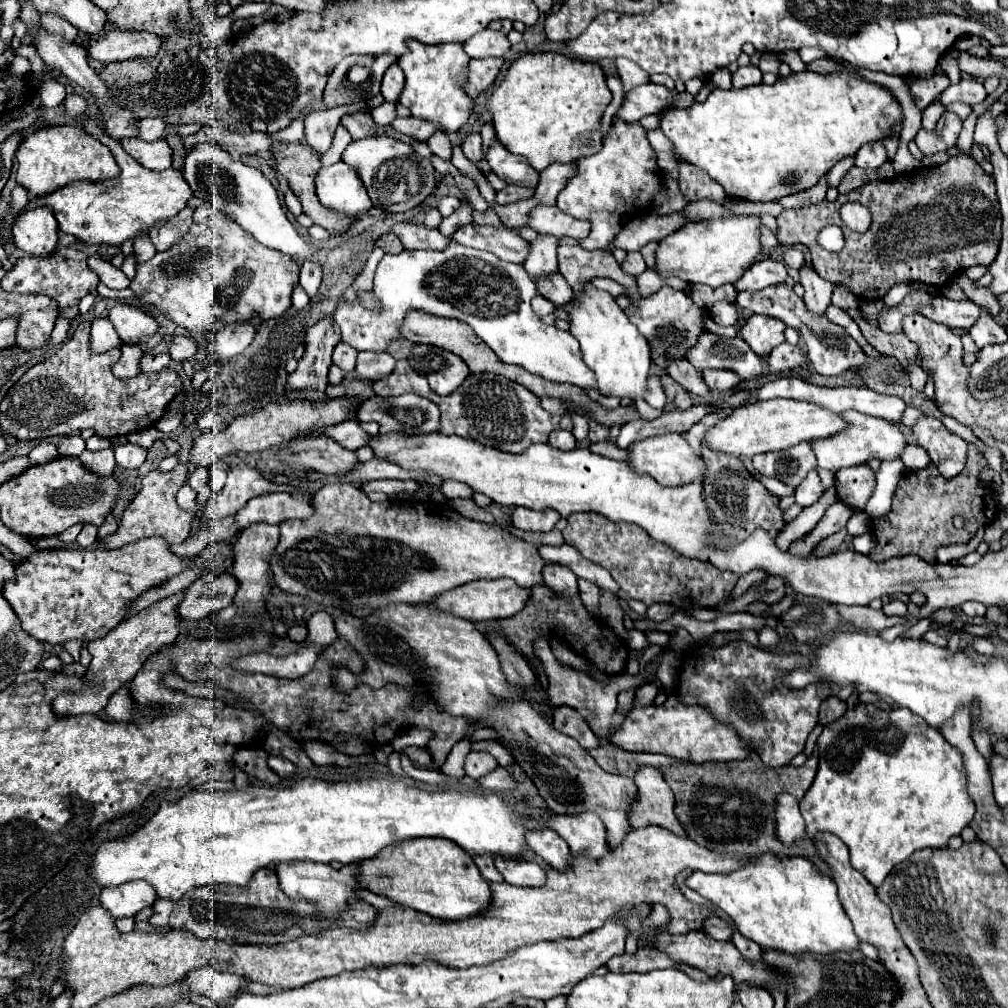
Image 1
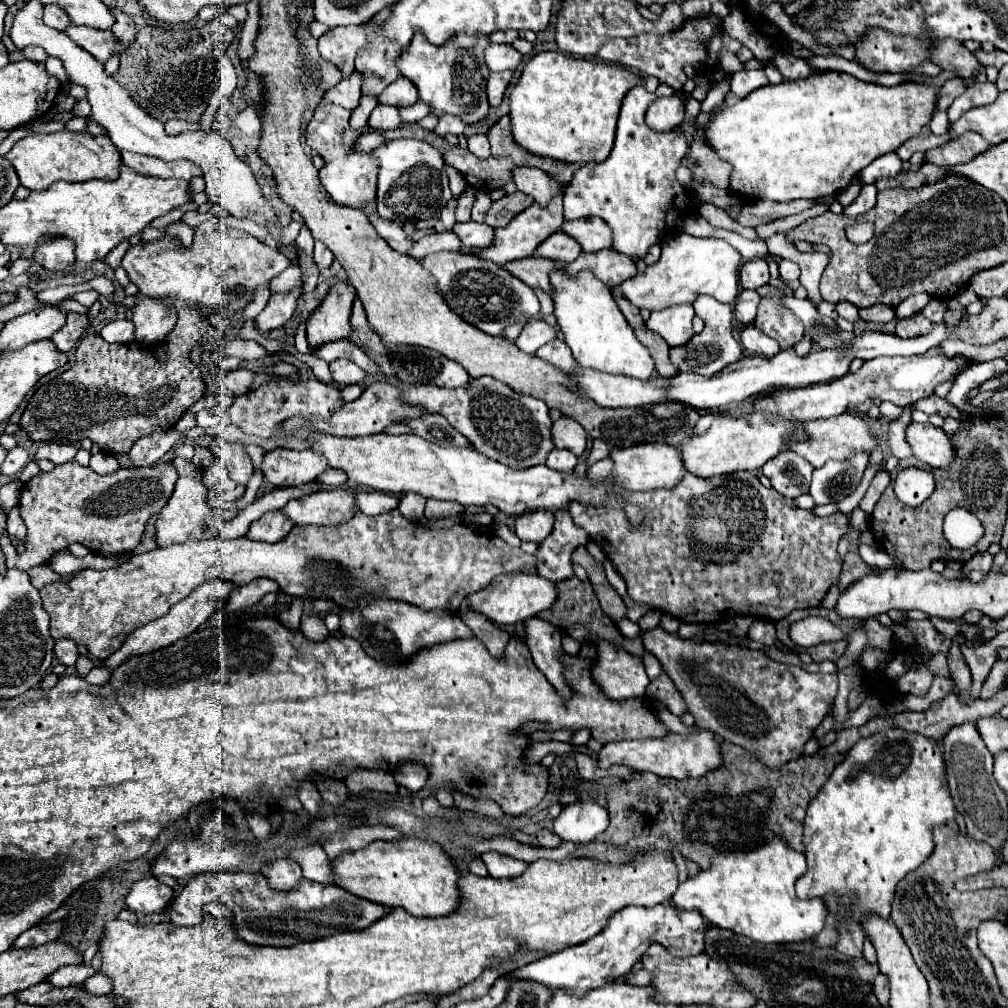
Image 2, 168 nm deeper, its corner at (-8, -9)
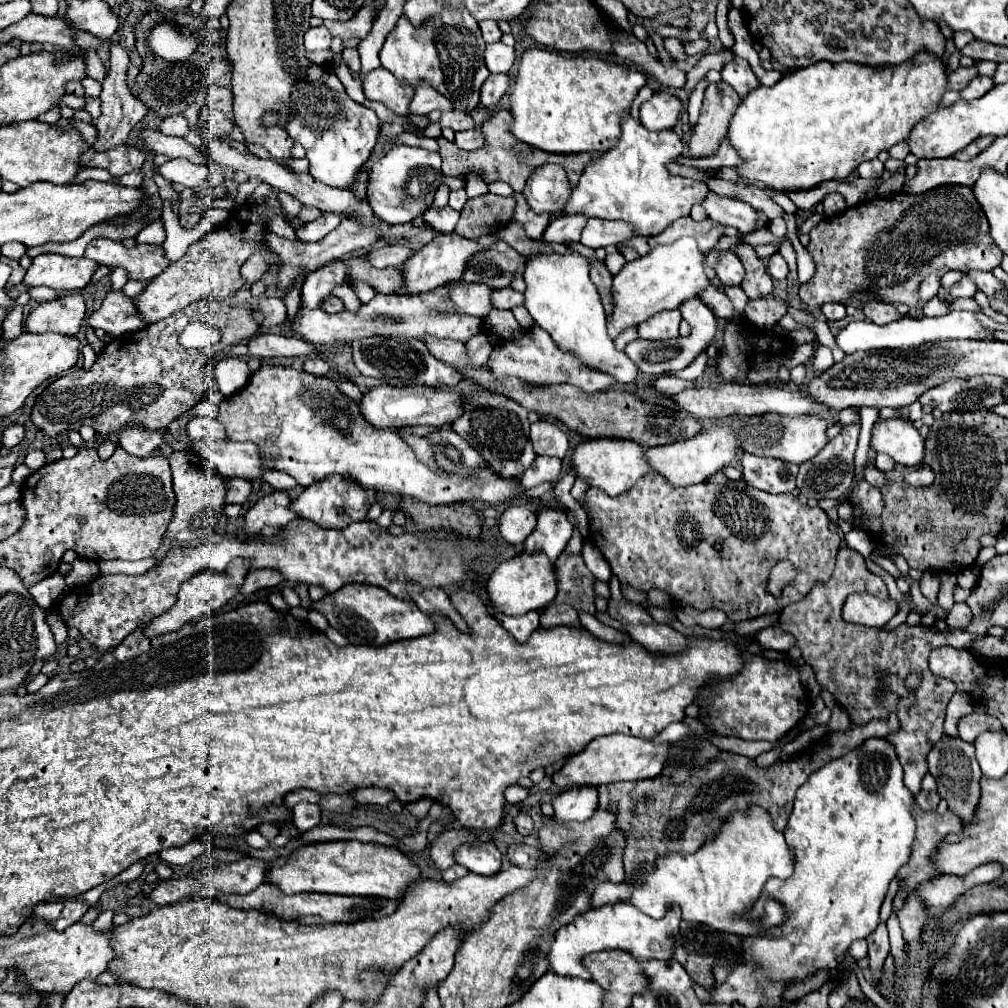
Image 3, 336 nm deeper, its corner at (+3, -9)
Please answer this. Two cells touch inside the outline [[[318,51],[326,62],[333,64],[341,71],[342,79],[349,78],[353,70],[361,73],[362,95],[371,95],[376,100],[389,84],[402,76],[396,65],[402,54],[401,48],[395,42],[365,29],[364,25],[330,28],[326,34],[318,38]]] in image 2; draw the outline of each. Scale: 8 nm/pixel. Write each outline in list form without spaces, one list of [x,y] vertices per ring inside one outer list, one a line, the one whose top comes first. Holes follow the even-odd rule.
[[[364,25],[330,28],[318,38],[319,54],[341,71],[342,79],[349,78],[356,54],[368,44],[369,32]]]
[[[373,31],[368,33],[368,44],[356,54],[353,65],[353,70],[362,74],[362,95],[378,100],[383,90],[402,76],[396,65],[401,54],[395,42]]]

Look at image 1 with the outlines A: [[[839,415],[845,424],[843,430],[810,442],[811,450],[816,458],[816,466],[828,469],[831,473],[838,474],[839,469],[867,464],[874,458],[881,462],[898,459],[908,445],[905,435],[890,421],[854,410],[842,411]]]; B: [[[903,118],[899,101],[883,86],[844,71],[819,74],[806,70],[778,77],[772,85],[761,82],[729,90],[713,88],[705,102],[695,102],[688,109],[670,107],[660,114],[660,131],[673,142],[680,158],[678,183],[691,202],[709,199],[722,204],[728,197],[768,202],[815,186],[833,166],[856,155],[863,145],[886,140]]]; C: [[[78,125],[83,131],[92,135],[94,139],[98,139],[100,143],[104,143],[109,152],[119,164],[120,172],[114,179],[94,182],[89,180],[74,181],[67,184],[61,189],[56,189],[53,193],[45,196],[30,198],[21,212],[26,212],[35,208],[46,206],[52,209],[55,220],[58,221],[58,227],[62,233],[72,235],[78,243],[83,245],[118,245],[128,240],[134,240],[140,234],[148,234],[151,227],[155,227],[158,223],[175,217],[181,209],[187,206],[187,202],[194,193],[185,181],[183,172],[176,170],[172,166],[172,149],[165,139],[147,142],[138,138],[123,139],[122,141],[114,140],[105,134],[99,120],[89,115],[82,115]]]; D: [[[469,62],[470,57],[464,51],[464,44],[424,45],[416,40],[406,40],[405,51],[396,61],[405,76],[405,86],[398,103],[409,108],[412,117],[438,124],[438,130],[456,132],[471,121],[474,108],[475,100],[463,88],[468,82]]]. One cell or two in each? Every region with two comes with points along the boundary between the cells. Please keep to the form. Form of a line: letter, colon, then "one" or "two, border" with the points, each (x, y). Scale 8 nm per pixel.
A: one
B: two, border (680, 160), (687, 160), (702, 168), (722, 187), (728, 196)
C: two, border (121, 141), (123, 148), (145, 167), (152, 170), (163, 170), (171, 166)
D: one

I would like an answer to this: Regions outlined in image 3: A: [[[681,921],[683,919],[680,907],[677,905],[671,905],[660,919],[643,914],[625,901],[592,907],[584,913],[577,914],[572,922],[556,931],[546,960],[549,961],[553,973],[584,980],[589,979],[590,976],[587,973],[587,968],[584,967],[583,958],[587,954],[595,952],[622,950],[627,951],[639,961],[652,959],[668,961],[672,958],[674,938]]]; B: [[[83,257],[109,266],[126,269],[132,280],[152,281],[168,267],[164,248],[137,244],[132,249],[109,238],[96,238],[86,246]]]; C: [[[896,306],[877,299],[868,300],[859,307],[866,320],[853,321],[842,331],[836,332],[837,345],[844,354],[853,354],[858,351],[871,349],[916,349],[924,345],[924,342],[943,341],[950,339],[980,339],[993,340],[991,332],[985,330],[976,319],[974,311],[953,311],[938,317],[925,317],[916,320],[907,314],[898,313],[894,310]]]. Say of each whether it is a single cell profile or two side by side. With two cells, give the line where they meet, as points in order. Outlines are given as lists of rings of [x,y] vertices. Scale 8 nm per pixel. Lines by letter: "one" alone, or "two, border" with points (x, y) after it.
A: one
B: one
C: two, border (902, 314), (898, 319), (885, 324), (875, 323), (866, 319)

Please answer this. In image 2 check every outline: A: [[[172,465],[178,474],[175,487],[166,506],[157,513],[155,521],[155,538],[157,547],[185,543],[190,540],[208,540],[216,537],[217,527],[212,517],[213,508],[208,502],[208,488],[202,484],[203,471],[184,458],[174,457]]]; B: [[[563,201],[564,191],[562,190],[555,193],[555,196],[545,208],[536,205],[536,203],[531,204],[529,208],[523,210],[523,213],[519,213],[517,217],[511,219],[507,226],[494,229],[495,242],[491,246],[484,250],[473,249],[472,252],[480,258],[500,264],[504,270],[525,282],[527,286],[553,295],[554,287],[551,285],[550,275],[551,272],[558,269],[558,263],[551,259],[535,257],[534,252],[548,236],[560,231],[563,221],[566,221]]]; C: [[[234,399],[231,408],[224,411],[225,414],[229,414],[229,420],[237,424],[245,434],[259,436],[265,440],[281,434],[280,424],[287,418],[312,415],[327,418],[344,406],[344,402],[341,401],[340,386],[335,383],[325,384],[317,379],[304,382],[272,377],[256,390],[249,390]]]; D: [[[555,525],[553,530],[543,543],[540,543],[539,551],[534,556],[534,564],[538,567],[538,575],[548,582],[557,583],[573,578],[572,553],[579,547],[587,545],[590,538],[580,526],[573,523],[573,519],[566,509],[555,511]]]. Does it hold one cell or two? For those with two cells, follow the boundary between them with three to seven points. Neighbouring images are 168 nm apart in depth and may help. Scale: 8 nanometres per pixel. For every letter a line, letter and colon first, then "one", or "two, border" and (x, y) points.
A: one
B: two, border (533, 256), (529, 255), (520, 259), (512, 259), (502, 265)
C: one
D: one

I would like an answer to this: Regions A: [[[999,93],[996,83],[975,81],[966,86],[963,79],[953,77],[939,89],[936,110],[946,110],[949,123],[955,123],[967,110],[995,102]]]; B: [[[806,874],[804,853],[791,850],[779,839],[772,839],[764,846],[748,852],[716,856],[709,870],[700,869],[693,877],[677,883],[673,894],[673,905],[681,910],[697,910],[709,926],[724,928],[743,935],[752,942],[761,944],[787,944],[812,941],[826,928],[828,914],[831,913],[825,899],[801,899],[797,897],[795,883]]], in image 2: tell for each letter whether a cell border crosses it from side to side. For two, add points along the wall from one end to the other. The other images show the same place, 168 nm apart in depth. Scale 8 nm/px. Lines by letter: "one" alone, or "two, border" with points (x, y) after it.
A: two, border (966, 86), (963, 93), (948, 106), (947, 110)
B: one

